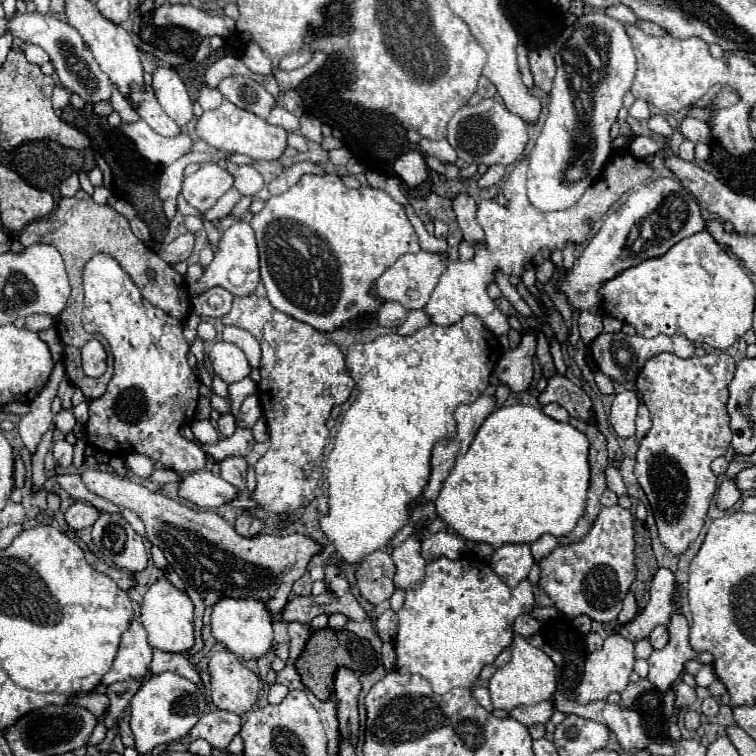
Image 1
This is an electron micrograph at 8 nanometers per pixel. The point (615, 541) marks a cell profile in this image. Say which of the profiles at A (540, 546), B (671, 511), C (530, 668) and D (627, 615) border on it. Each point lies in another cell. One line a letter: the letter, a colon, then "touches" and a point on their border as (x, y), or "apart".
A: touches (547, 555)
B: apart
C: apart
D: touches (622, 605)

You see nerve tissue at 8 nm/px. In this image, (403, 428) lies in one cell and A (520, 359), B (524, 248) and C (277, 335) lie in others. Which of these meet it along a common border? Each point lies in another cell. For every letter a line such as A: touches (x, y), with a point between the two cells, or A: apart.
A: touches (497, 361)
B: touches (462, 318)
C: touches (345, 363)

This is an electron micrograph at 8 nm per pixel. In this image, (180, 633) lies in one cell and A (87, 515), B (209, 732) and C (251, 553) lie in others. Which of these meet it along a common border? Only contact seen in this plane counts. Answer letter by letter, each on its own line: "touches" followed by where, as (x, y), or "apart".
A: apart
B: apart
C: touches (193, 619)

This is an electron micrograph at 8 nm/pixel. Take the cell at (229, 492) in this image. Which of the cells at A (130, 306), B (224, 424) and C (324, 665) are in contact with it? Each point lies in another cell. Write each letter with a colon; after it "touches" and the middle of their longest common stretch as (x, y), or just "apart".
A: touches (193, 471)
B: apart
C: apart

